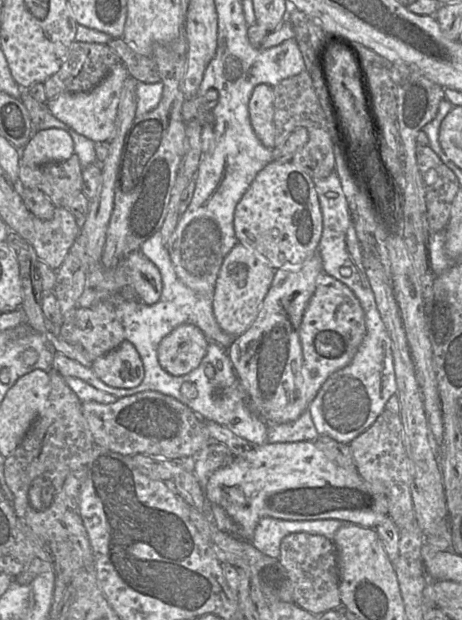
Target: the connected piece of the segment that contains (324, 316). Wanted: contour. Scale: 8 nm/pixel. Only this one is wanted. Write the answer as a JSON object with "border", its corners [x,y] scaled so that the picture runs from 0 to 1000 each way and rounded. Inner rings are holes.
{"border":[[[706,440],[690,442],[682,469],[665,490],[647,529],[658,639],[667,653],[708,610],[762,582],[790,539],[788,503],[766,473]]]}

